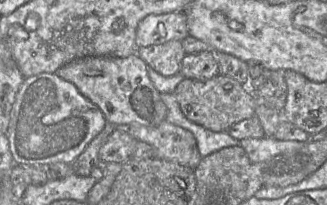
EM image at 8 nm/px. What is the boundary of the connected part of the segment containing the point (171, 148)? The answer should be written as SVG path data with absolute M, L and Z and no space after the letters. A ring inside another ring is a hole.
M167 120L154 127L138 123L114 126L116 129L128 133L136 140L150 144L154 148L155 157L157 158L175 161L193 170L202 159L192 132Z

